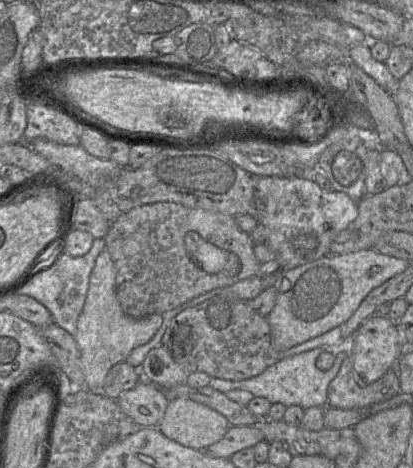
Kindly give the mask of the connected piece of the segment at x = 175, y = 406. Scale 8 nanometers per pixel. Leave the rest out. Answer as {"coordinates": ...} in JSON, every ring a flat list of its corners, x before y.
{"coordinates":[[186,398,170,399,158,429,169,439,189,448,203,449,219,441,229,429,229,422,219,412]]}

